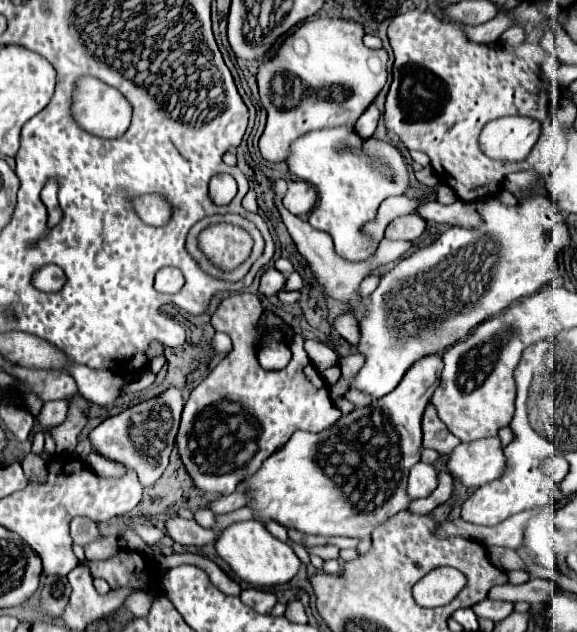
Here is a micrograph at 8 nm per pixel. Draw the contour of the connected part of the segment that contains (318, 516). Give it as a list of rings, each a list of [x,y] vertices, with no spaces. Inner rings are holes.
[[[428,356],[418,360],[402,378],[402,382],[384,398],[372,400],[368,406],[354,408],[350,414],[344,414],[332,428],[322,430],[318,434],[312,432],[296,432],[292,438],[274,452],[268,460],[264,460],[262,468],[252,476],[244,478],[240,486],[244,486],[248,494],[248,508],[254,512],[256,520],[264,526],[268,520],[282,524],[284,528],[294,528],[302,534],[318,534],[318,536],[348,536],[348,538],[366,538],[372,534],[374,526],[388,520],[390,516],[406,510],[410,500],[406,494],[406,482],[410,468],[420,460],[422,446],[422,428],[420,420],[430,404],[434,390],[440,384],[442,372],[442,356]],[[336,466],[350,466],[350,500],[344,496],[342,488],[334,482]]]

